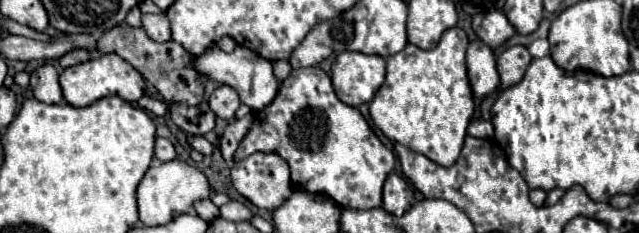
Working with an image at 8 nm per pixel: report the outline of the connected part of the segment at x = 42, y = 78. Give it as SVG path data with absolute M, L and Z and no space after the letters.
M43 64L31 72L31 88L39 102L59 104L63 100L59 86L59 72L51 64Z

